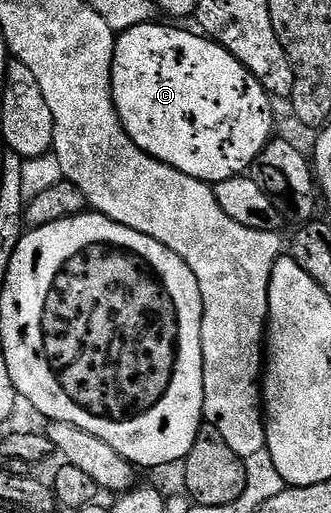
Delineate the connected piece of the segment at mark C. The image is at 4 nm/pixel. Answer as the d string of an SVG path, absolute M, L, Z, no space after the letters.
M157 23L140 24L131 30L120 33L116 37L113 46L113 73L111 74L113 101L115 102L115 110L127 130L127 134L133 139L135 146L142 148L143 151L151 154L159 162L163 162L167 166L171 166L191 178L204 180L210 186L216 186L219 182L223 182L227 178L235 178L236 176L248 173L252 169L255 158L259 158L261 151L267 147L270 140L274 139L274 101L271 99L269 93L266 92L263 85L221 44L215 43L208 36L198 34L196 31L193 31L194 33L184 32L181 28L168 28L165 24Z

